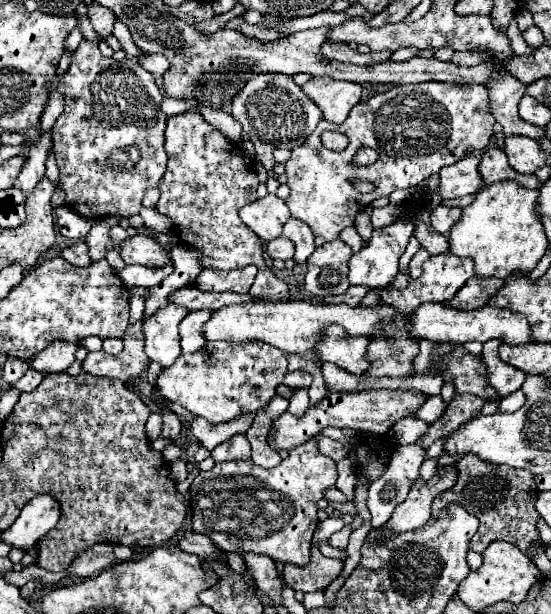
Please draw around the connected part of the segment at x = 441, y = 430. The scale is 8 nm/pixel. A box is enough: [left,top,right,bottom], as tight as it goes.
[418,394,484,448]

